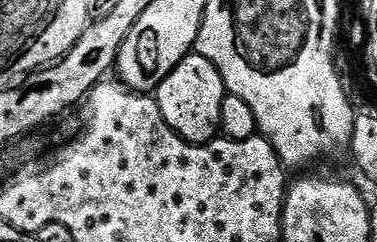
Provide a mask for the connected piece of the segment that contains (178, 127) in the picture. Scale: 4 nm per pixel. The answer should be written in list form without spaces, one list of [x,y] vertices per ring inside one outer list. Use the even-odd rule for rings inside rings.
[[[192,52],[173,68],[173,72],[169,72],[169,76],[165,76],[153,97],[161,108],[165,124],[169,124],[175,134],[180,134],[187,142],[202,144],[212,141],[220,133],[221,104],[228,93],[219,69],[205,60],[205,56]]]

